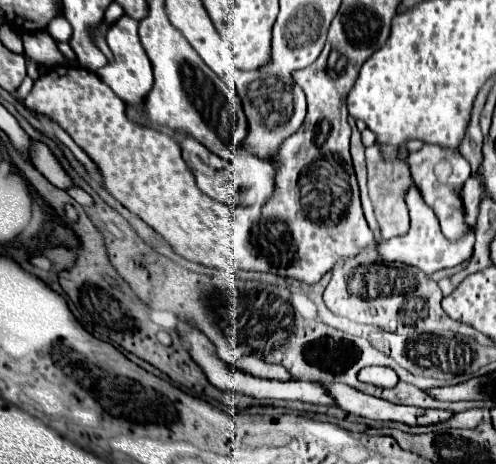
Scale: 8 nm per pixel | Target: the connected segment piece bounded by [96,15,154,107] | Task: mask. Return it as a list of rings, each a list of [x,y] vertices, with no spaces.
[[[124,15],[120,17],[112,27],[107,30],[106,42],[111,49],[114,61],[98,69],[96,74],[106,83],[122,101],[134,107],[142,107],[146,93],[152,89],[154,77],[152,77],[152,65],[146,57],[146,51],[142,49],[140,37],[138,37],[138,21]]]

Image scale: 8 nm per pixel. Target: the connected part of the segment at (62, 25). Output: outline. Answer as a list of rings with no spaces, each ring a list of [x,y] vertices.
[[[58,15],[58,17],[48,25],[48,31],[52,33],[52,37],[54,37],[56,41],[68,41],[68,39],[70,39],[70,23],[68,23],[62,15]]]

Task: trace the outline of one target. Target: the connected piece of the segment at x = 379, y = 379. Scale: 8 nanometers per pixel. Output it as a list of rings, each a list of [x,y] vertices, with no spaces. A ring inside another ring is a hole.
[[[364,367],[358,373],[358,379],[378,387],[394,387],[398,383],[398,375],[390,367]]]

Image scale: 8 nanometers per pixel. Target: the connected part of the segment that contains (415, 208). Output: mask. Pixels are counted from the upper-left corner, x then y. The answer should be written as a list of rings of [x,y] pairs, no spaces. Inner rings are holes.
[[[410,185],[404,193],[404,201],[408,205],[410,211],[410,231],[404,237],[394,237],[388,241],[378,241],[376,249],[378,253],[384,257],[384,261],[396,261],[396,263],[404,263],[404,265],[412,265],[418,267],[420,271],[432,275],[434,271],[440,269],[448,269],[448,267],[456,267],[460,263],[466,263],[472,257],[474,251],[474,233],[466,233],[462,239],[458,241],[448,241],[438,225],[438,219],[434,215],[434,211],[424,203],[420,191],[416,185]]]

